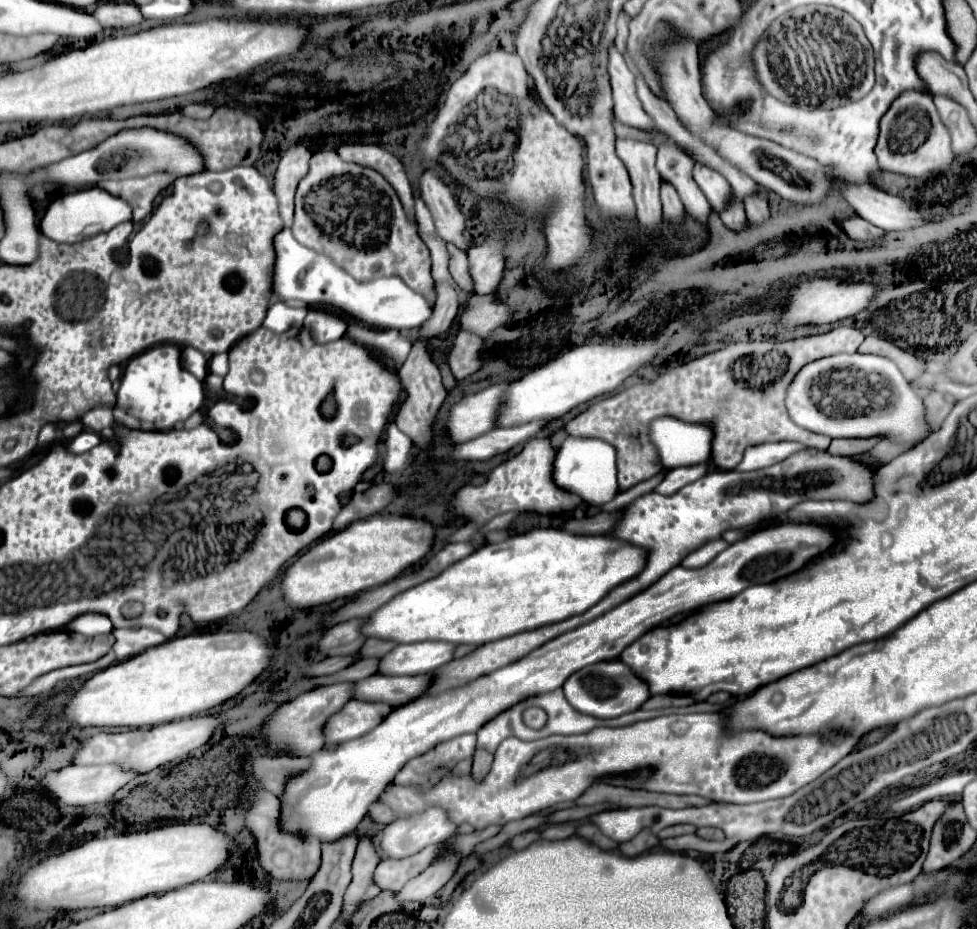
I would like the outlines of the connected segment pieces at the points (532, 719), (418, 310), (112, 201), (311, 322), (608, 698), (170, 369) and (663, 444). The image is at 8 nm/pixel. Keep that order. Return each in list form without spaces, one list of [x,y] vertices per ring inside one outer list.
[[[526,708],[524,710],[524,722],[532,728],[542,728],[546,724],[546,712],[542,712],[542,708]]]
[[[282,228],[276,234],[274,246],[276,260],[272,272],[272,290],[282,302],[300,300],[308,306],[332,306],[366,326],[392,330],[418,328],[432,316],[432,306],[426,302],[426,298],[410,290],[400,278],[376,278],[370,282],[358,282],[342,268],[338,268],[328,256],[298,244],[290,228]]]
[[[94,186],[94,188],[88,188],[88,190],[78,190],[78,192],[72,192],[72,194],[64,194],[60,198],[56,198],[46,214],[42,216],[40,220],[40,230],[56,240],[56,242],[64,242],[64,244],[78,244],[86,238],[92,238],[92,236],[98,236],[100,232],[108,232],[112,230],[114,226],[118,226],[120,222],[126,222],[132,218],[132,208],[128,202],[124,202],[122,198],[118,196],[112,196],[108,194],[106,190]]]
[[[310,310],[306,320],[304,320],[304,328],[310,330],[312,340],[316,344],[328,344],[328,342],[334,342],[334,340],[342,338],[348,324],[342,318],[330,314],[330,312]]]
[[[620,660],[610,662],[596,662],[590,664],[578,672],[574,672],[562,686],[566,700],[570,700],[570,706],[578,712],[584,712],[594,718],[616,718],[626,712],[634,712],[640,708],[642,702],[650,698],[648,686],[642,680],[636,680],[636,676],[626,668]]]
[[[160,344],[128,362],[116,394],[114,420],[136,430],[170,430],[176,422],[184,422],[192,416],[202,402],[202,382],[182,368],[180,348],[174,344]]]
[[[660,416],[650,422],[650,442],[656,446],[666,470],[694,466],[710,458],[714,428],[700,422],[684,422]]]

